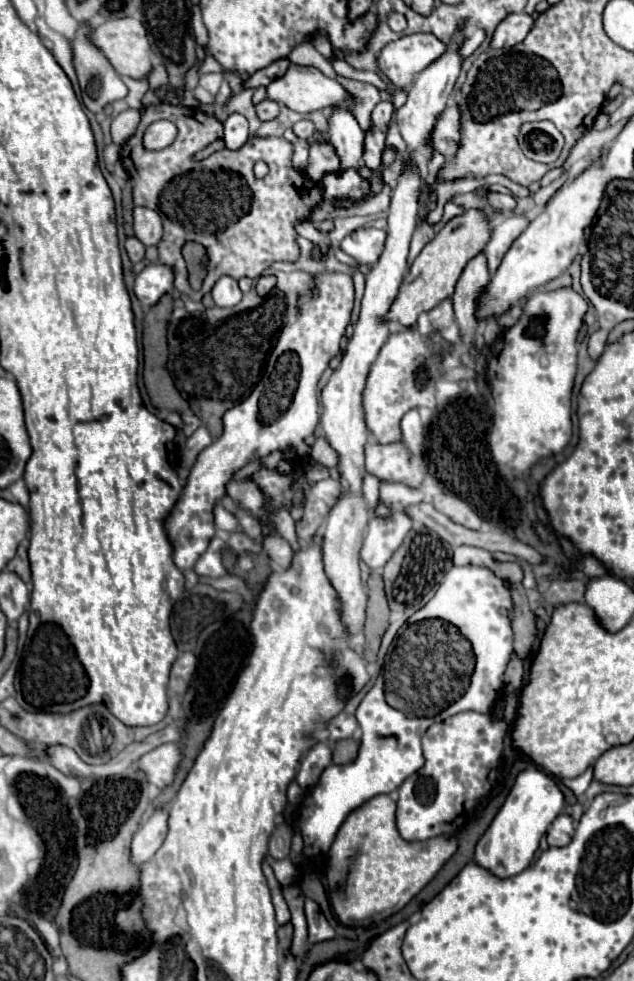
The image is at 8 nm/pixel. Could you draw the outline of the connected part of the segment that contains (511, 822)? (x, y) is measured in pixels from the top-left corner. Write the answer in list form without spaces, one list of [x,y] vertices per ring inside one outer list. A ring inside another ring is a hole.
[[[531,766],[531,770],[527,768],[517,776],[517,782],[513,784],[505,804],[493,818],[487,832],[477,842],[473,862],[481,868],[487,868],[493,876],[501,880],[517,876],[531,864],[541,838],[545,836],[551,822],[561,814],[561,810],[563,810],[563,794],[557,788],[555,780],[549,778],[545,772],[541,772],[537,766]]]

